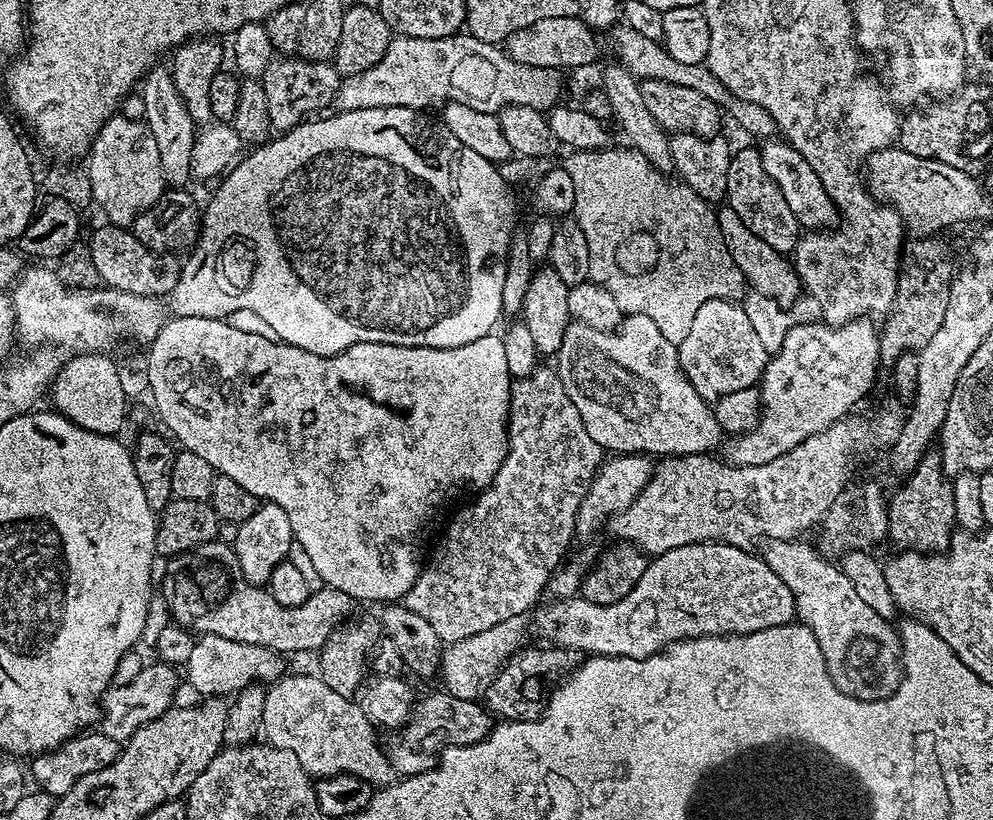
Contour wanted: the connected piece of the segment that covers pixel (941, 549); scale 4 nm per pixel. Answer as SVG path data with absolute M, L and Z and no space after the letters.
M925 453L911 471L906 484L888 502L888 537L898 548L923 554L944 553L954 533L953 485L947 480L939 453Z

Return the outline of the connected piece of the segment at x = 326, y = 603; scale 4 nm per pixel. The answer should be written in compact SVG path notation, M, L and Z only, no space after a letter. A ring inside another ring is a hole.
M217 538L197 548L189 548L167 561L164 600L173 616L171 619L196 634L222 635L235 642L270 648L279 654L319 653L333 629L341 623L340 604L348 604L349 596L342 594L342 590L324 586L319 591L309 591L302 606L282 606L274 602L271 591L248 584L239 569L233 545L222 541Z

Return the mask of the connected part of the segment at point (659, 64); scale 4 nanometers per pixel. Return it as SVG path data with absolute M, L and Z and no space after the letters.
M627 26L621 28L616 36L618 40L618 62L624 68L630 70L632 76L638 80L662 80L662 82L674 82L680 86L686 86L687 89L698 90L699 93L710 98L711 102L717 104L718 108L725 113L732 115L732 120L744 132L749 132L752 136L759 138L772 138L777 135L778 129L774 118L762 110L762 106L754 106L754 102L746 102L726 90L718 78L709 70L707 63L695 64L690 66L687 62L677 62L675 58L670 58L670 54L665 50L661 41L649 40L647 37L639 34L636 30Z

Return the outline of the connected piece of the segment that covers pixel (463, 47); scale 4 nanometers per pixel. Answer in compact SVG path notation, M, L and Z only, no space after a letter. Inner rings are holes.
M445 34L442 38L410 38L397 35L386 50L382 62L372 68L366 68L356 76L348 76L339 85L334 96L334 104L343 113L354 110L370 110L371 108L414 108L432 110L435 104L444 106L449 101L470 106L471 110L482 114L499 114L504 108L512 106L530 106L534 110L547 113L561 103L560 95L564 92L564 80L559 68L531 68L514 61L503 47L487 44L470 34L452 36Z

